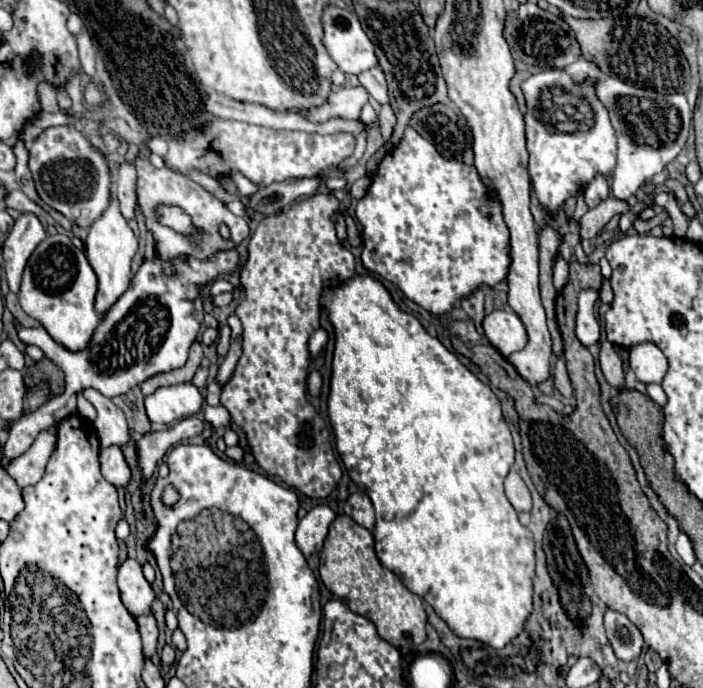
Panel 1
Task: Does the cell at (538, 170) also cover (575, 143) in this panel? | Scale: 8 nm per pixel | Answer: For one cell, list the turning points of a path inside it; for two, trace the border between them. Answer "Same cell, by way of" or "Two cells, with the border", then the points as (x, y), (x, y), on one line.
Same cell, by way of (547, 145)

